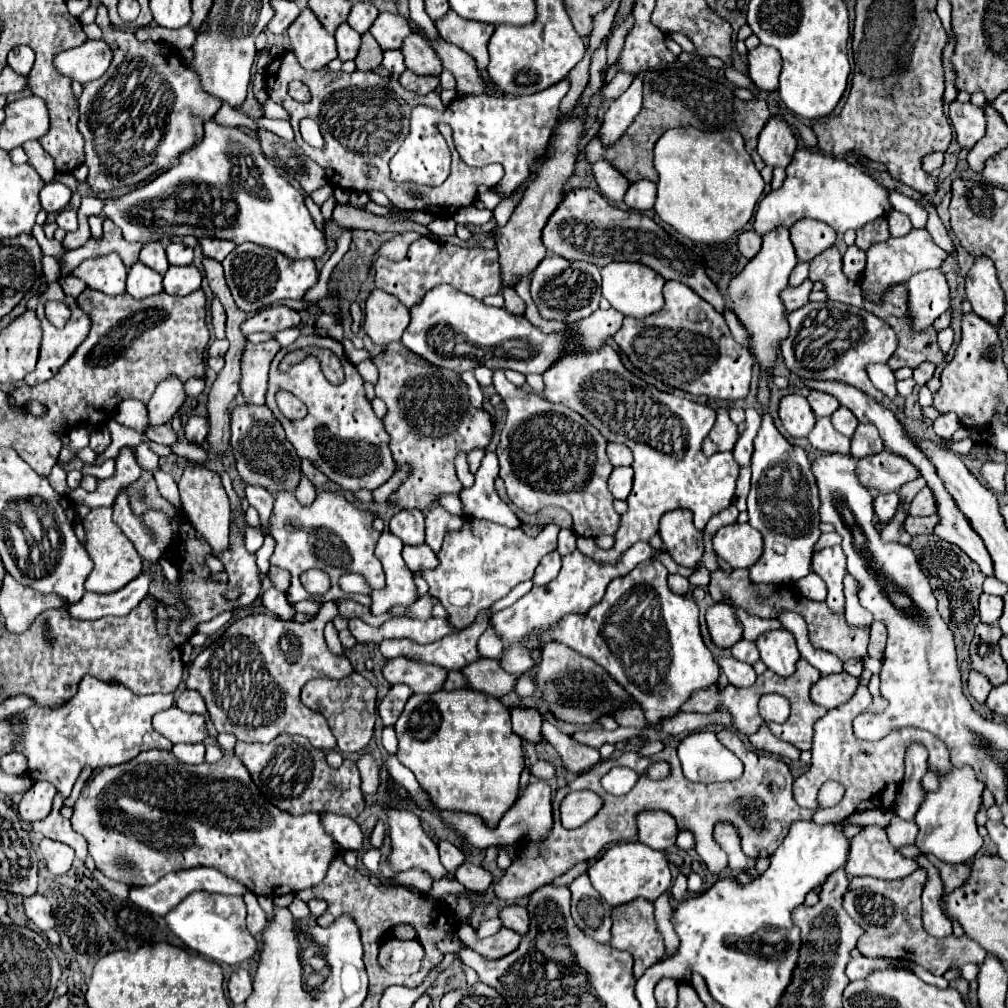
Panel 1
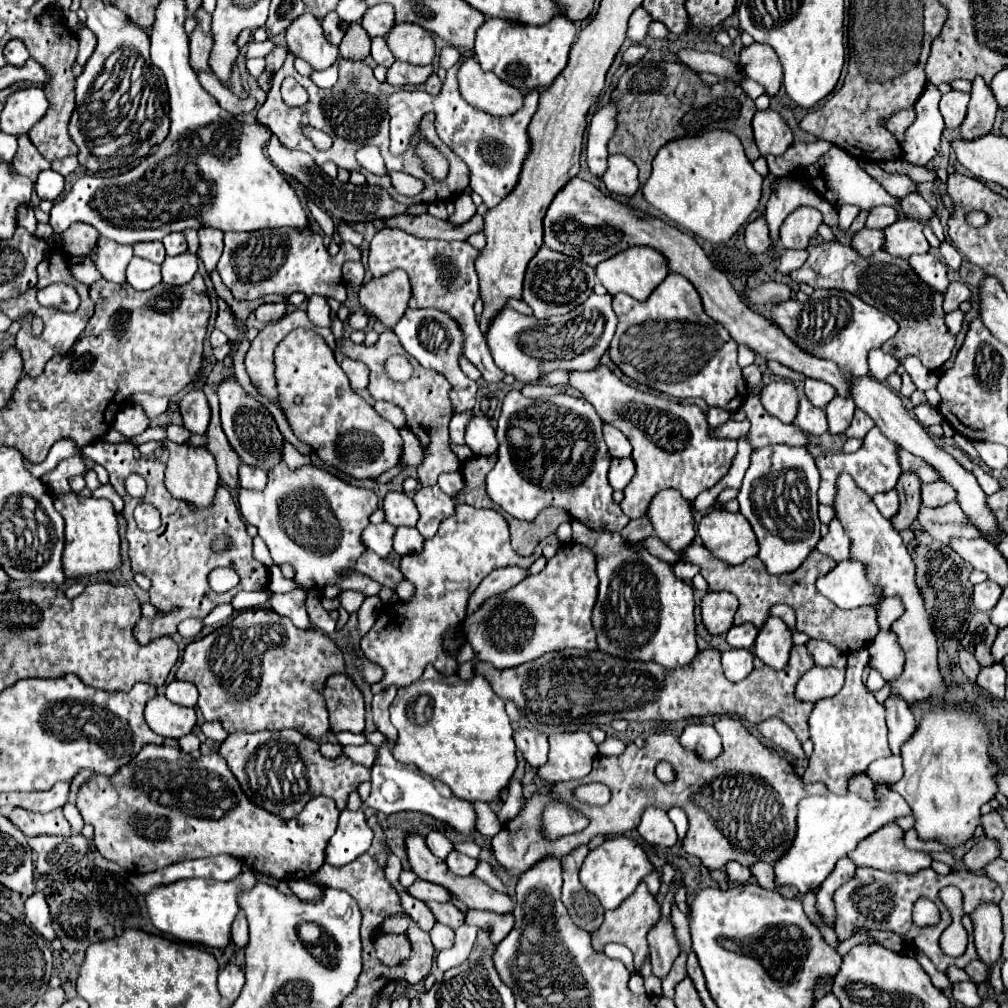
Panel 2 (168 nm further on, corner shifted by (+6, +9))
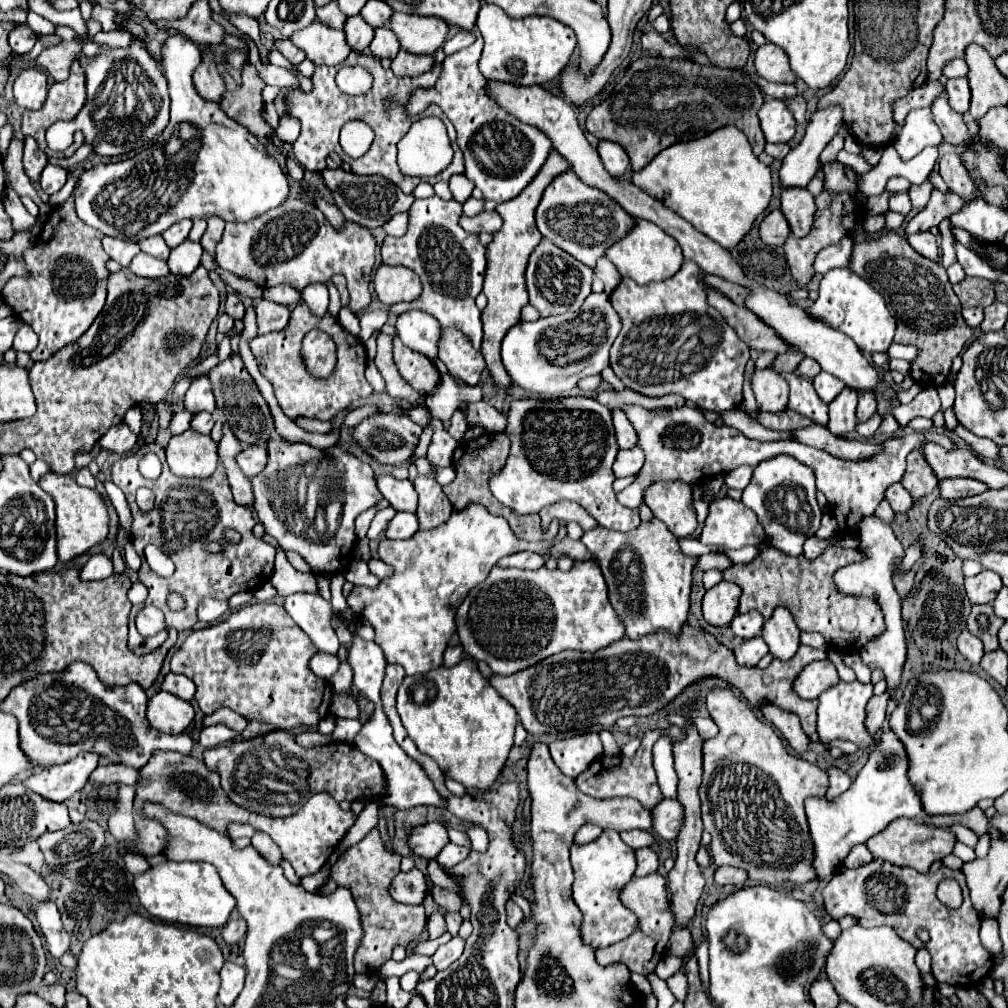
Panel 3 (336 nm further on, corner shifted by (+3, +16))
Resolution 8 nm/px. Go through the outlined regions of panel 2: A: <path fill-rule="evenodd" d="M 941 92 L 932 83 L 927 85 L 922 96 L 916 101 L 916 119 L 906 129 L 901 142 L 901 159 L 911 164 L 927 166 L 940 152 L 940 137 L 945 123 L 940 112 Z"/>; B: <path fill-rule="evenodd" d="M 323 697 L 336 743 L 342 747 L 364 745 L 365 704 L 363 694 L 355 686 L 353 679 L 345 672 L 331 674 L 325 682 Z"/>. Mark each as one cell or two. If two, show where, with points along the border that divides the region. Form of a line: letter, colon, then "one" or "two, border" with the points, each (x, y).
A: one
B: two, border (362, 732), (354, 733), (348, 730), (340, 730), (334, 733)

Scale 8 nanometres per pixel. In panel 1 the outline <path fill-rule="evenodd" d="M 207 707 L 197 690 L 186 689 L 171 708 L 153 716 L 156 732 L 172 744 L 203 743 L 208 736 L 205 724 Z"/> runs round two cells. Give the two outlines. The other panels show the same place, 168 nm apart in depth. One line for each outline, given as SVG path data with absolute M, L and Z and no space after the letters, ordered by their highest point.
M186 689L178 700L176 700L175 705L186 713L197 713L201 715L207 713L206 704L197 690Z
M173 705L153 716L153 727L172 744L203 743L208 736L204 720L201 714L186 713Z

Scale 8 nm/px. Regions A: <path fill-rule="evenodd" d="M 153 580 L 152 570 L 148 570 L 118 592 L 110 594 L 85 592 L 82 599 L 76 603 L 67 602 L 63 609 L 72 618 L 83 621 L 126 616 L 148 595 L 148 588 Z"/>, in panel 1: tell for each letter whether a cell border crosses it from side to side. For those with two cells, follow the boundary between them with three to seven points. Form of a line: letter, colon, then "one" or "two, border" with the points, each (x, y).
A: one

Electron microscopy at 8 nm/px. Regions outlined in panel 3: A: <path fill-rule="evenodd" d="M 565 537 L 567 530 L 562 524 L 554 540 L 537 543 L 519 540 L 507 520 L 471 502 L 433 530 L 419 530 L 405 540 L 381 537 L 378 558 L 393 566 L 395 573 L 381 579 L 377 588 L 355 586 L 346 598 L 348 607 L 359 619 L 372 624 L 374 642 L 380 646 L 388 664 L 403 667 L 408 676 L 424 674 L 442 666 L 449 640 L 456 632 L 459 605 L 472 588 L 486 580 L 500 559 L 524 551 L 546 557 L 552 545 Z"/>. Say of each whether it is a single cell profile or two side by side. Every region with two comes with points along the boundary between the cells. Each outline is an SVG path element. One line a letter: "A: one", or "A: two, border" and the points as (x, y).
A: one

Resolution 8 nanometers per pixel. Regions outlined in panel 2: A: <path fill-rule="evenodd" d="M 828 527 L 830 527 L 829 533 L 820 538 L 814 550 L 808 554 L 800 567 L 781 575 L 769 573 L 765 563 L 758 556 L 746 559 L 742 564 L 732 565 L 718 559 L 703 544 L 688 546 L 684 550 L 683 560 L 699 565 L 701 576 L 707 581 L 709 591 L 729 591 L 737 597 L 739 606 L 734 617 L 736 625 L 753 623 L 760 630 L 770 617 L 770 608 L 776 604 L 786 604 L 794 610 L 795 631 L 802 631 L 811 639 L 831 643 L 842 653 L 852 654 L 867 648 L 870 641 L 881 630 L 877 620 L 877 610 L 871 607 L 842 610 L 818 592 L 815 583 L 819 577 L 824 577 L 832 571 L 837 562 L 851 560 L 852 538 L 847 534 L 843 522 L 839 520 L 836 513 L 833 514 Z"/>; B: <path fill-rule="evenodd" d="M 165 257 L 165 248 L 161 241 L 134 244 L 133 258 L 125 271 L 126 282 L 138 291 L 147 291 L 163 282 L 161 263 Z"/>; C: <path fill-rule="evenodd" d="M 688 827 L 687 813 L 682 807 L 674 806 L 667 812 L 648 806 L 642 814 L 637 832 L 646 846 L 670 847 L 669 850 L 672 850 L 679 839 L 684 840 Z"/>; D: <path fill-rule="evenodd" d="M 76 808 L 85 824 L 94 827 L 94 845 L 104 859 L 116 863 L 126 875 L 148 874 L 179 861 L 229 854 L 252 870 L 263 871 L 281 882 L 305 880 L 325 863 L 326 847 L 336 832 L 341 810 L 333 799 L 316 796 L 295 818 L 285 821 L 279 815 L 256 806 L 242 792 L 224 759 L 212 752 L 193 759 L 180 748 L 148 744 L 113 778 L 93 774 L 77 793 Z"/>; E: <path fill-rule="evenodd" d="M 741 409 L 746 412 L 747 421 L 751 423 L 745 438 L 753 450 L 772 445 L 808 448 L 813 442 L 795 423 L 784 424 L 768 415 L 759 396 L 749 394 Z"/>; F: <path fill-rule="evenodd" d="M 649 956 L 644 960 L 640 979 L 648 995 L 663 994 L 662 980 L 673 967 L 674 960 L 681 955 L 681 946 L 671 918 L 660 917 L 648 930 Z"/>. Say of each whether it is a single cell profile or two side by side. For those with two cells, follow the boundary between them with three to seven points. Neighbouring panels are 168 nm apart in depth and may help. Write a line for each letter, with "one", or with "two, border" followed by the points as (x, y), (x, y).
A: two, border (815, 549), (828, 554), (837, 561)
B: two, border (133, 256), (140, 256), (160, 265)
C: two, border (667, 812), (667, 816), (674, 825), (678, 839)
D: one
E: one
F: two, border (649, 956), (651, 971), (661, 980)

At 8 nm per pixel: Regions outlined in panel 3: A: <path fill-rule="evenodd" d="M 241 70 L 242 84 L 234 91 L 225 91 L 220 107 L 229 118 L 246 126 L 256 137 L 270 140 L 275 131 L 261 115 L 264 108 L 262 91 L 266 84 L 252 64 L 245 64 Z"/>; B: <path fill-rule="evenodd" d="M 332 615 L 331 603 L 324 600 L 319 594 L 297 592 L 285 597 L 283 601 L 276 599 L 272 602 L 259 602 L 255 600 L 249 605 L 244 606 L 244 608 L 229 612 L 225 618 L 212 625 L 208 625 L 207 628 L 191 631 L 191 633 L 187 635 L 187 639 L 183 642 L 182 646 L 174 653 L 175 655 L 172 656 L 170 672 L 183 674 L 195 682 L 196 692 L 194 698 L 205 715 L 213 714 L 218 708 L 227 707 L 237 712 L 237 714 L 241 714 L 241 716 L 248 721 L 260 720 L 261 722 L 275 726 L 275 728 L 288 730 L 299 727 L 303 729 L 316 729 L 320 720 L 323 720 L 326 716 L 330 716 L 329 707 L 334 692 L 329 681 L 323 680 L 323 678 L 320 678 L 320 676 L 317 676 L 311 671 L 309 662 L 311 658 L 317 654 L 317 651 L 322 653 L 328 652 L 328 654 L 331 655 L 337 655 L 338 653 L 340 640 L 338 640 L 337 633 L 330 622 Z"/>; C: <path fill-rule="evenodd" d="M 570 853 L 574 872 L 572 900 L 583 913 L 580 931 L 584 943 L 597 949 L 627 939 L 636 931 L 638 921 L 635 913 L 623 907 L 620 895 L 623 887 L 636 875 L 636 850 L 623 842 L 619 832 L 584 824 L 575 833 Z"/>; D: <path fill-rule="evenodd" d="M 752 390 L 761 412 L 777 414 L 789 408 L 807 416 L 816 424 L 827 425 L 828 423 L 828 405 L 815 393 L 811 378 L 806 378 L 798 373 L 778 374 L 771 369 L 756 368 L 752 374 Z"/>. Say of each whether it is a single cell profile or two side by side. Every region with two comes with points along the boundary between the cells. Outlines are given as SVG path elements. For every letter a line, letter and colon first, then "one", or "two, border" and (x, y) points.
A: one
B: two, border (282, 601), (286, 613), (301, 628), (318, 650)
C: two, border (603, 829), (595, 839), (587, 843), (573, 843)
D: two, border (782, 374), (782, 377), (787, 382), (789, 391), (787, 396), (788, 407)

